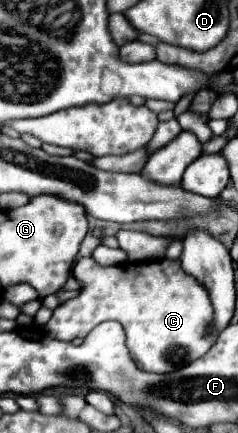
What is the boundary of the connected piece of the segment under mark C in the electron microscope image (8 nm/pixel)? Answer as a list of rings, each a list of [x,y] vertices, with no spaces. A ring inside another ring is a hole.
[[[83,258],[73,268],[73,276],[83,284],[83,290],[73,300],[67,300],[59,308],[53,310],[51,320],[43,326],[43,330],[57,340],[75,340],[85,338],[95,324],[105,320],[117,320],[127,334],[127,348],[137,366],[145,372],[167,374],[175,372],[175,368],[183,368],[193,360],[201,358],[213,344],[215,336],[211,336],[211,298],[207,288],[199,284],[193,276],[183,272],[181,262],[161,260],[151,264],[117,264],[117,266],[101,266],[93,258]]]

